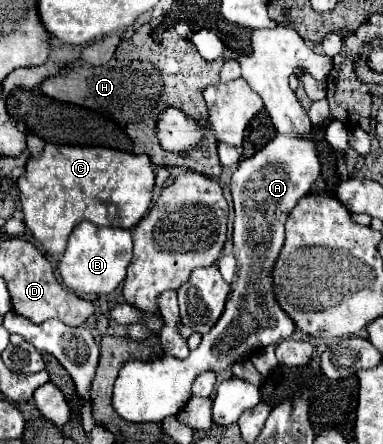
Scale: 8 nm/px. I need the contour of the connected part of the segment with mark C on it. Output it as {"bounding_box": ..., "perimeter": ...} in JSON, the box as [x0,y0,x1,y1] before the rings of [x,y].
{"bounding_box":[18,144,154,256],"perimeter":[[[46,144],[40,156],[34,156],[26,164],[26,176],[18,178],[20,204],[24,204],[24,220],[32,236],[44,246],[50,256],[62,256],[66,250],[68,236],[74,226],[84,220],[94,222],[96,226],[108,228],[134,228],[150,210],[152,192],[154,192],[154,164],[144,154],[120,152],[104,146],[64,146],[64,144]]]}

